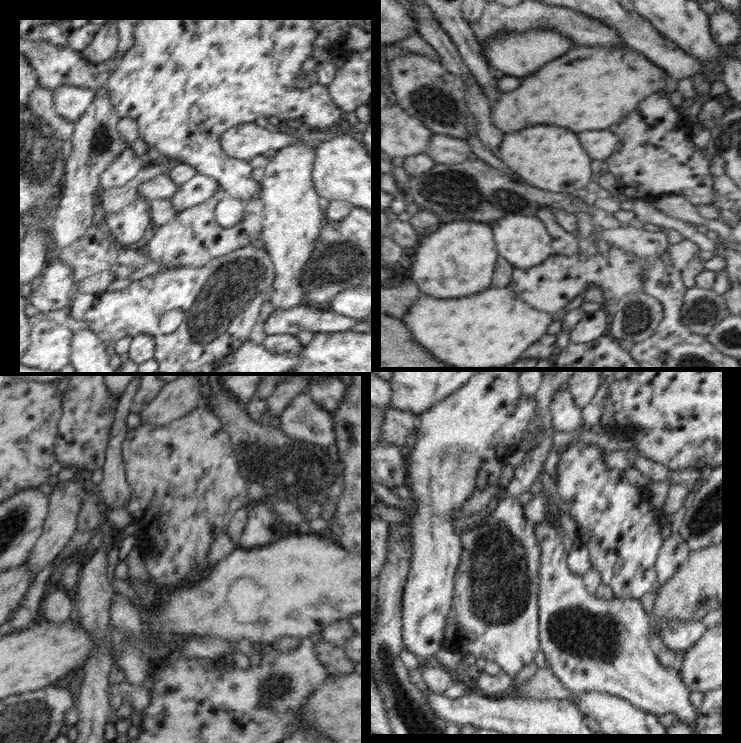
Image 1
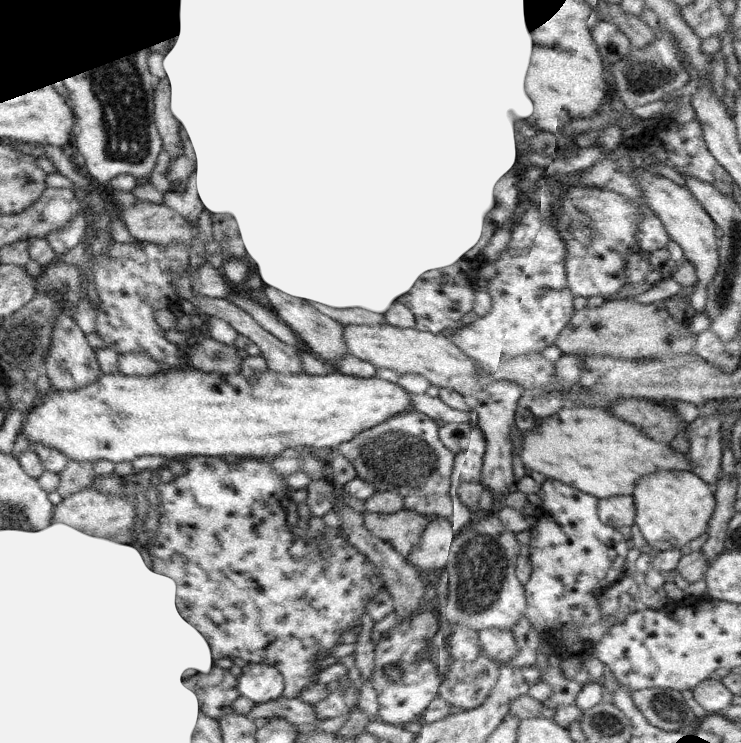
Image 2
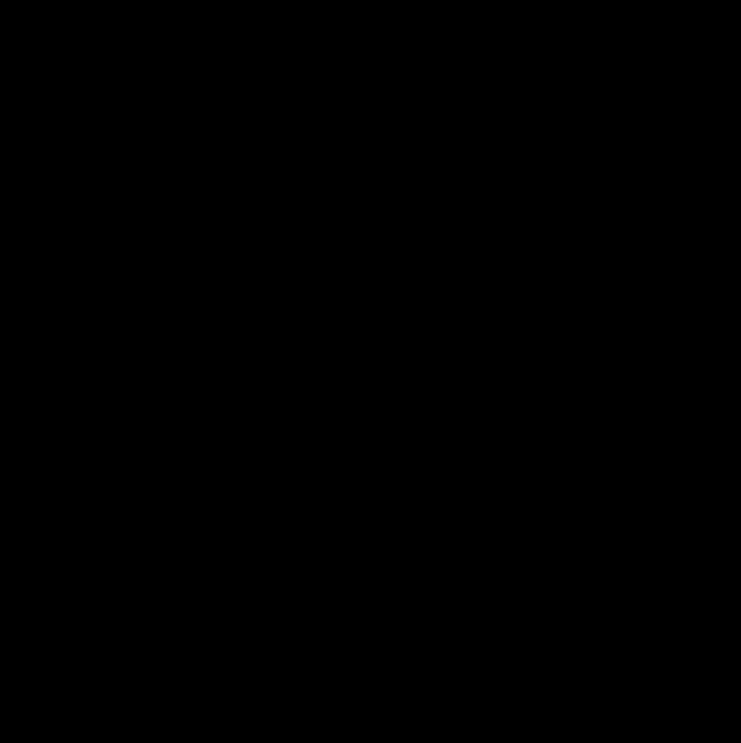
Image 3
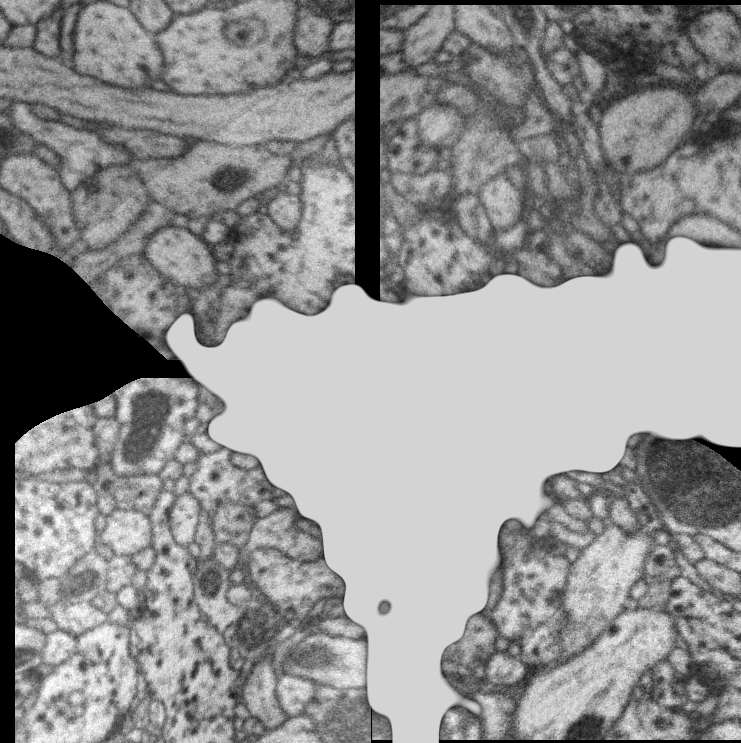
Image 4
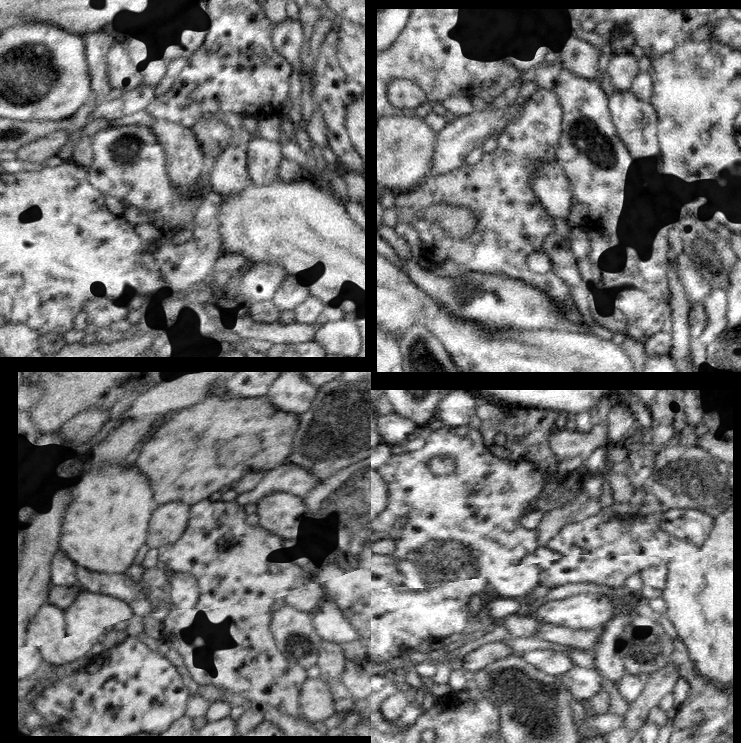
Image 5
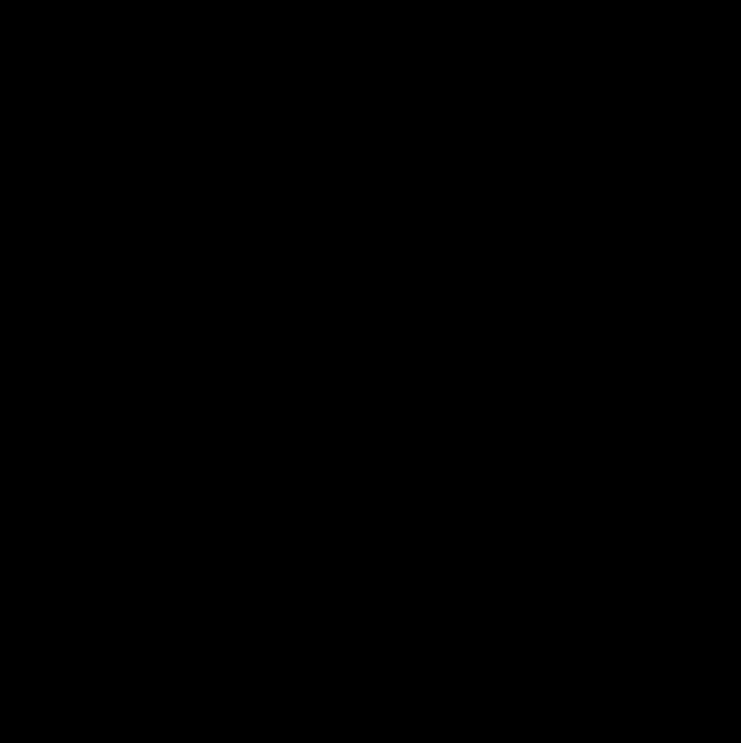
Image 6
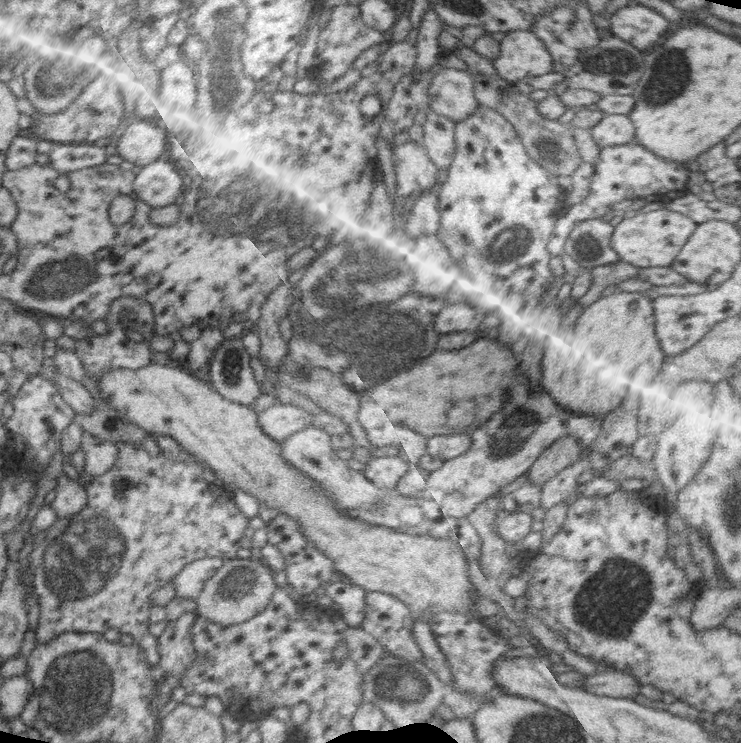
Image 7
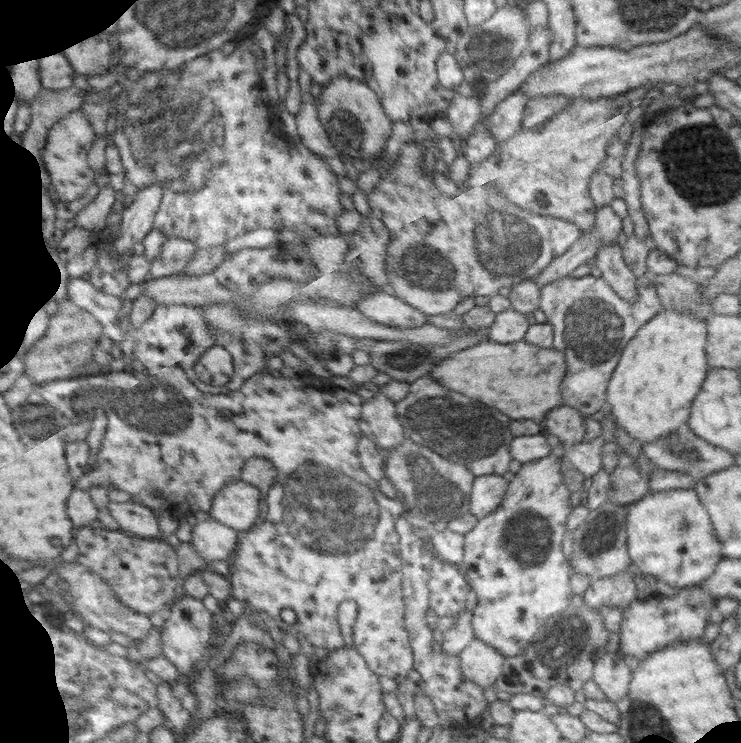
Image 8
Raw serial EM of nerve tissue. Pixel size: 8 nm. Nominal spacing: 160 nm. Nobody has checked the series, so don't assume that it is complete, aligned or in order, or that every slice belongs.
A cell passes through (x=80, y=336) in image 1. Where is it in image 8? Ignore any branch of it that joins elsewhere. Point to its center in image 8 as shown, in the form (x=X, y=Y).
(x=482, y=665)

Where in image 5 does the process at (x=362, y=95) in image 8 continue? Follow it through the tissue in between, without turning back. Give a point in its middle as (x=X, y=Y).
(x=399, y=151)

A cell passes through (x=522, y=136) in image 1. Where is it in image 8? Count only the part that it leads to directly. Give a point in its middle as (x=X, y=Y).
(x=657, y=375)

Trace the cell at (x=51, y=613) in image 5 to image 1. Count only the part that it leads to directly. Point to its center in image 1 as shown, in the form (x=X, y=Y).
(x=459, y=260)

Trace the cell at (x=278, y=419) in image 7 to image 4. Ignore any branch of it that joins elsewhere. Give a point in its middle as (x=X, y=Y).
(x=422, y=41)

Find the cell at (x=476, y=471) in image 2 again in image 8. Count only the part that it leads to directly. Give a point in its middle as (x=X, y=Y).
(x=508, y=327)

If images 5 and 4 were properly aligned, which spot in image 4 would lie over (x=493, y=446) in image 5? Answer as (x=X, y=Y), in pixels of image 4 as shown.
(x=501, y=612)

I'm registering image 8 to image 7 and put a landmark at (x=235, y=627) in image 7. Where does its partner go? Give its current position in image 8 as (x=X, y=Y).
(x=346, y=71)

